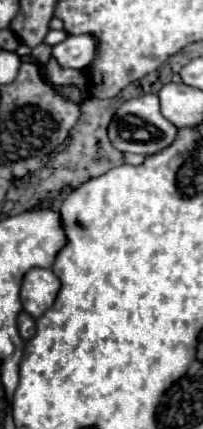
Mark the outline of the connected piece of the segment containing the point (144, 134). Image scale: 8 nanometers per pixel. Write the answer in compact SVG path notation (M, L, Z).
M145 94L123 102L109 124L109 140L121 152L155 154L165 150L165 146L169 146L173 138L177 138L177 128L161 114L159 98L155 94Z

